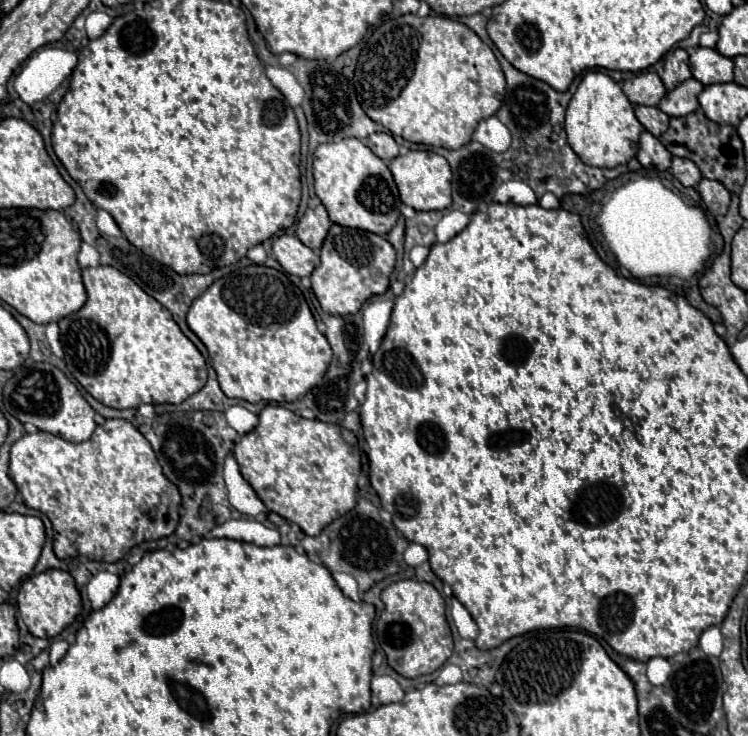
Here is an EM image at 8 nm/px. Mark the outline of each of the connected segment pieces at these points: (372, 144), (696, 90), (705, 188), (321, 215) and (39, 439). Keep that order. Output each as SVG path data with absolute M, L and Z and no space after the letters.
M373 133L365 139L365 143L385 163L389 163L391 159L395 159L399 155L399 145L395 143L395 139L389 133Z
M687 79L685 83L671 89L659 103L659 109L671 117L683 117L699 109L699 93L703 91L703 83L697 79Z
M701 179L697 191L701 193L701 199L705 203L705 207L717 217L717 215L725 215L729 201L731 201L731 193L719 183L719 181L711 181L711 179Z
M317 205L315 209L309 207L297 223L297 237L313 251L319 251L327 237L329 227L331 227L331 219L327 215L327 209L323 205Z
M107 419L103 425L97 425L91 439L81 443L65 441L47 431L25 433L11 447L9 475L25 503L51 519L55 531L53 549L59 559L83 555L93 561L115 563L123 559L131 547L171 535L179 523L181 493L177 485L163 475L149 441L127 419Z

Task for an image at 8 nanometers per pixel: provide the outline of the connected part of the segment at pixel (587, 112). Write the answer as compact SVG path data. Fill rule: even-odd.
M601 71L585 73L565 115L567 141L579 159L591 167L623 165L637 155L641 131L643 125L637 121L633 105L625 97L623 89Z

